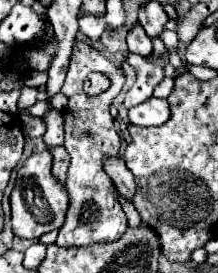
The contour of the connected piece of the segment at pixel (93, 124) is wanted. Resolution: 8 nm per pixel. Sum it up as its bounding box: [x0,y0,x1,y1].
[58,40,126,248]

